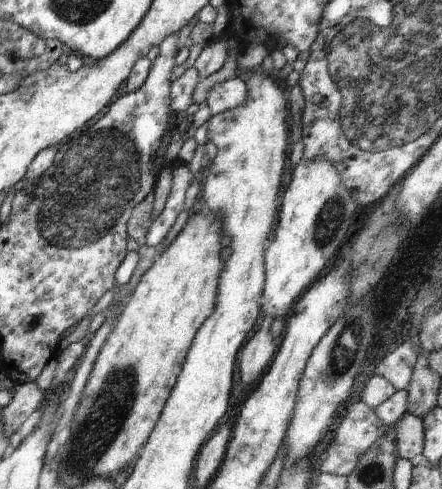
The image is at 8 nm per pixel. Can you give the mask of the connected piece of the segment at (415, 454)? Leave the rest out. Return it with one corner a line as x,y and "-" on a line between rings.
405,413
395,425
397,458
417,461
421,458
425,442
425,428
418,416

